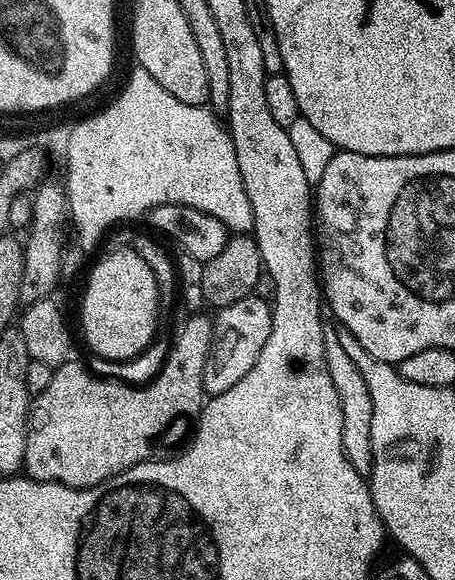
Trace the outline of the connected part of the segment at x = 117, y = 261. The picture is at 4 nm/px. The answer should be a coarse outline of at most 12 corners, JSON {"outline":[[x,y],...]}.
{"outline":[[135,248],[106,254],[80,305],[108,361],[151,343],[162,306]]}

